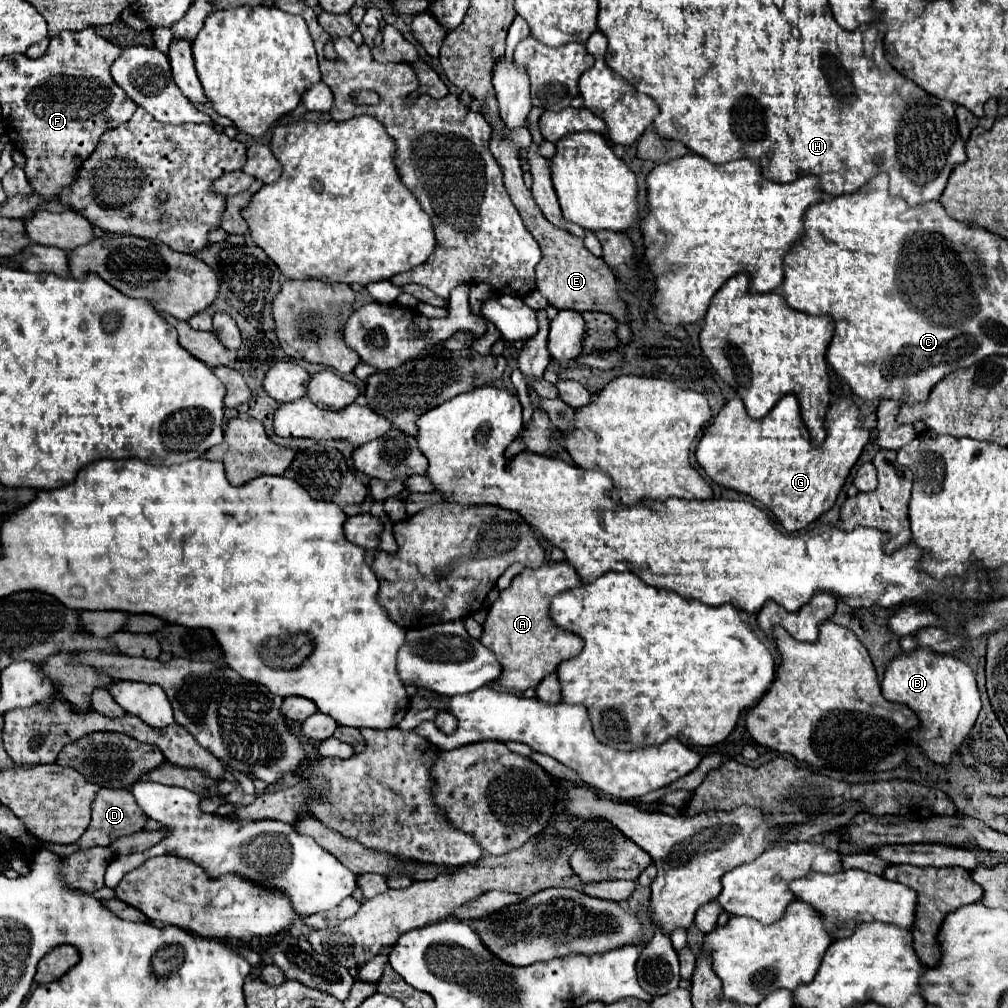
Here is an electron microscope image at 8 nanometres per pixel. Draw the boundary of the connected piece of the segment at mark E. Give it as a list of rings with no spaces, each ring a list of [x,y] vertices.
[[[504,128],[504,136],[500,136],[498,132],[492,134],[490,150],[492,150],[494,158],[498,160],[498,164],[502,166],[504,184],[506,184],[512,204],[518,208],[518,212],[524,220],[524,226],[528,228],[528,232],[534,236],[534,240],[542,248],[542,260],[536,268],[536,282],[538,282],[536,292],[540,292],[548,300],[548,304],[558,310],[570,308],[570,310],[578,310],[578,312],[586,312],[586,310],[606,312],[606,314],[614,316],[618,322],[628,324],[626,304],[616,294],[616,278],[614,278],[612,270],[606,266],[606,262],[602,258],[594,256],[592,252],[588,252],[582,238],[572,236],[572,234],[556,228],[554,224],[550,224],[544,218],[544,214],[540,212],[540,208],[536,206],[532,192],[526,188],[526,184],[522,180],[522,166],[520,166],[520,152],[528,144],[532,144],[532,136],[526,128],[516,130],[514,134],[510,134],[510,130]]]

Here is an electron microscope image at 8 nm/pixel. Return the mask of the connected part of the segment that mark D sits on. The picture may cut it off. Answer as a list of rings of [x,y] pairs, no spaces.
[[[102,788],[98,792],[96,800],[94,800],[94,806],[92,806],[92,822],[90,822],[88,830],[82,834],[82,838],[78,842],[74,842],[71,845],[60,845],[39,841],[30,835],[21,836],[19,841],[24,845],[43,847],[54,852],[60,858],[66,858],[66,856],[76,852],[76,850],[86,850],[86,848],[94,848],[94,846],[108,846],[110,842],[114,842],[120,836],[128,836],[128,834],[140,832],[140,830],[144,830],[146,822],[148,822],[148,816],[138,808],[138,804],[136,804],[136,800],[134,800],[130,790],[108,790],[108,788]]]

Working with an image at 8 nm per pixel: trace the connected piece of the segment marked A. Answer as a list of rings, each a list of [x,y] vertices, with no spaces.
[[[568,562],[560,564],[544,564],[540,568],[526,568],[520,572],[512,584],[500,592],[498,600],[488,610],[488,616],[482,624],[484,632],[480,636],[480,642],[494,652],[498,658],[502,672],[498,676],[498,684],[506,690],[524,692],[528,688],[536,688],[540,680],[552,672],[556,672],[558,664],[574,658],[582,652],[584,642],[578,636],[572,636],[570,632],[560,630],[554,626],[548,614],[550,600],[570,588],[580,586],[578,574],[570,568]]]

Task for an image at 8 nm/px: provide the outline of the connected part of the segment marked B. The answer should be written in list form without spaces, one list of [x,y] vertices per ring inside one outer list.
[[[922,648],[898,656],[888,664],[882,680],[882,696],[916,712],[920,720],[920,730],[912,732],[910,738],[932,762],[942,766],[950,764],[952,756],[972,730],[982,708],[972,668],[954,656]]]

